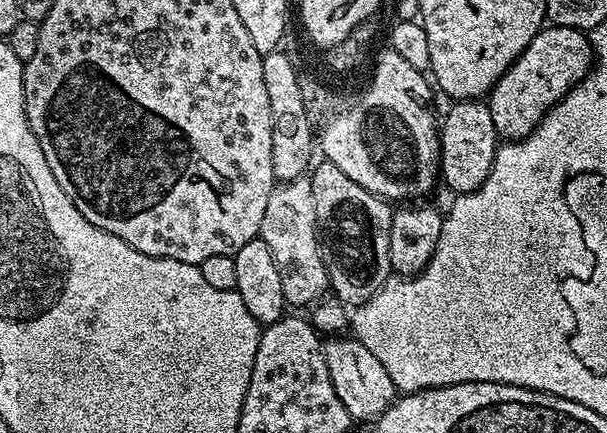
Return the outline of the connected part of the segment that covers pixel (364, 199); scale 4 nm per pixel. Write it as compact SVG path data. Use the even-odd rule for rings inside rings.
M321 159L319 163L311 169L310 179L317 206L316 230L320 237L320 253L328 271L328 283L335 299L341 304L359 306L372 300L390 278L393 209L389 201L381 200L379 196L370 194L370 190L358 186L358 182L346 178L338 166L326 159Z

